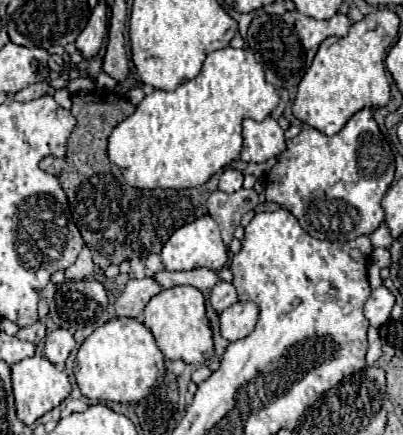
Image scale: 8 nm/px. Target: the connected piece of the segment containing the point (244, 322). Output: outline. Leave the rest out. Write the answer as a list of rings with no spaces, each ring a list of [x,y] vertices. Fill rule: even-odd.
[[[236,302],[220,314],[220,334],[228,342],[246,338],[258,322],[258,308],[252,302]]]

